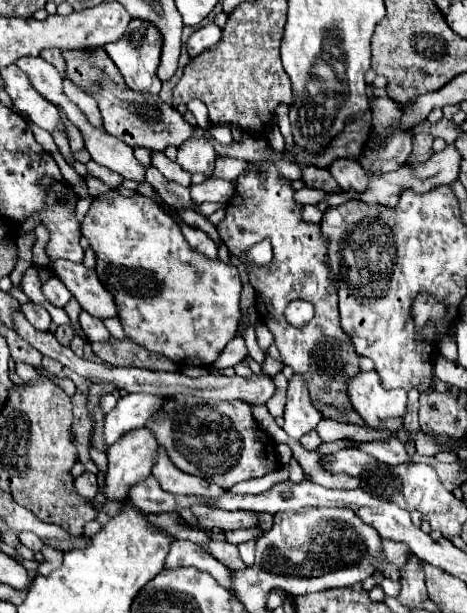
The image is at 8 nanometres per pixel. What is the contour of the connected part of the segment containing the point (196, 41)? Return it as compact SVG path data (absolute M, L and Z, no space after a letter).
M211 23L211 25L205 25L205 27L197 29L189 37L187 51L189 51L191 57L197 57L197 55L201 55L201 51L205 51L209 47L215 47L219 41L221 41L221 29L215 23Z

